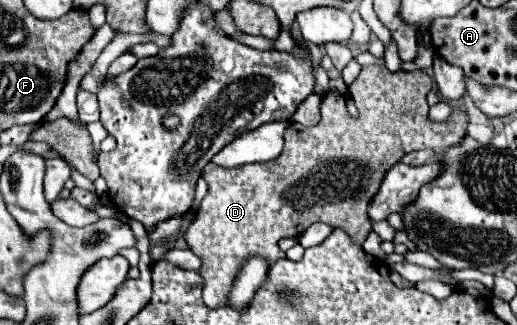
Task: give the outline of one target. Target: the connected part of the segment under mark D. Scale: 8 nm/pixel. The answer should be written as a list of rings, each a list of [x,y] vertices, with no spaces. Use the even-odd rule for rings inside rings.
[[[363,66],[359,78],[351,84],[351,98],[359,110],[361,118],[353,118],[345,108],[345,98],[337,92],[329,92],[321,104],[321,122],[317,126],[301,126],[291,122],[285,134],[285,146],[277,160],[269,162],[255,162],[243,164],[237,168],[221,168],[209,162],[203,170],[203,178],[209,184],[209,192],[201,202],[201,208],[187,230],[187,246],[203,260],[201,276],[205,280],[203,300],[209,308],[221,306],[229,298],[231,284],[237,276],[237,268],[247,260],[249,254],[261,254],[269,260],[269,264],[281,258],[279,240],[281,238],[297,238],[305,228],[315,222],[325,222],[333,228],[345,230],[355,244],[363,244],[369,232],[373,230],[373,222],[369,220],[365,208],[369,200],[373,200],[373,192],[381,186],[381,176],[385,176],[385,168],[389,164],[397,164],[405,154],[431,148],[435,152],[443,152],[453,144],[461,144],[467,132],[467,114],[455,112],[445,122],[431,122],[427,112],[427,92],[431,90],[431,78],[425,70],[411,70],[411,72],[389,72],[383,66]],[[387,86],[389,92],[397,92],[395,100],[389,100],[387,112],[379,116],[363,118],[367,114],[375,114],[385,106],[387,100]]]

